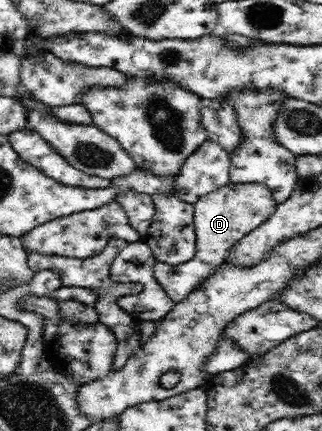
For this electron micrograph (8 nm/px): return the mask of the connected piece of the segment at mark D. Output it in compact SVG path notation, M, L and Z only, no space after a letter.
M229 182L225 187L200 197L194 203L194 233L196 235L195 257L186 263L168 265L167 262L154 263L154 277L162 289L177 304L183 301L198 283L214 273L230 255L230 250L247 234L257 229L276 210L273 196L265 184Z

